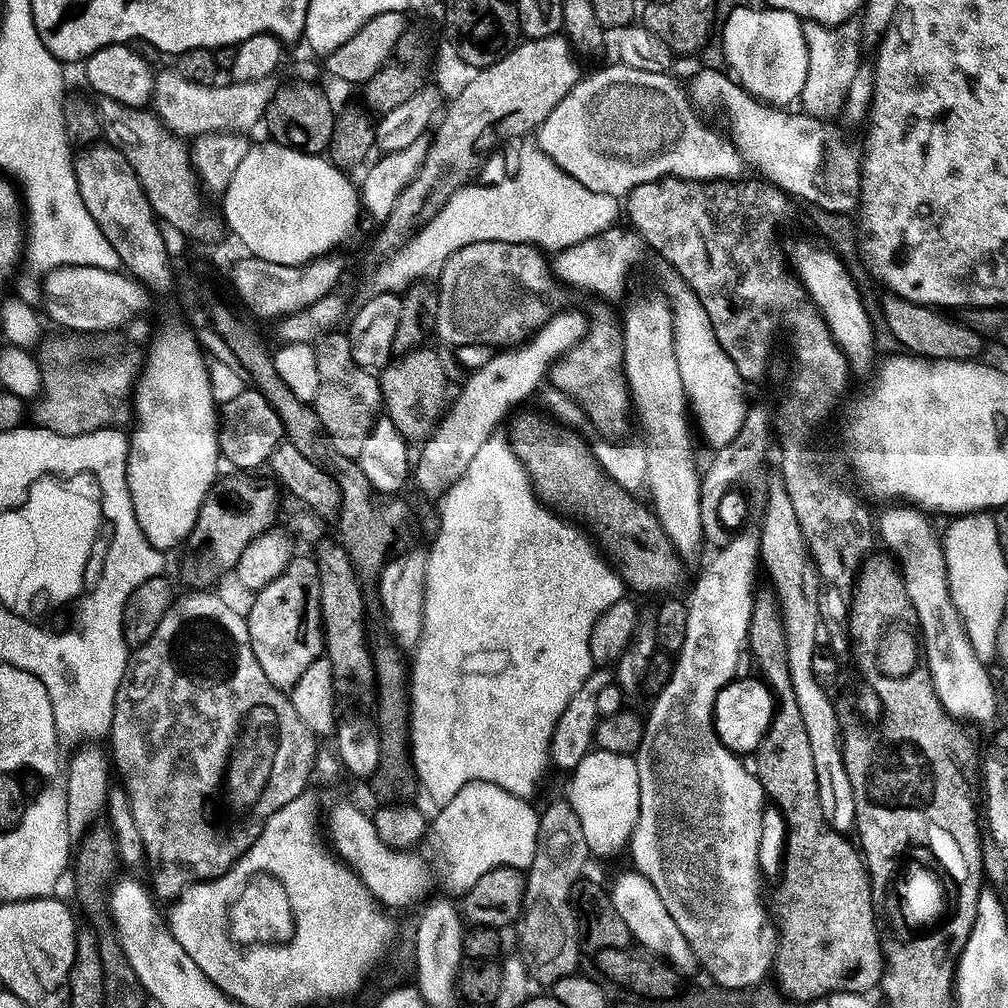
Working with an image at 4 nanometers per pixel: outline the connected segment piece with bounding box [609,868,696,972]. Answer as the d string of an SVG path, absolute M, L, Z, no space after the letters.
M632 868L628 870L615 878L609 889L609 896L612 897L614 908L630 930L633 941L656 953L678 970L685 972L695 969L695 956L686 942L685 935L675 925L674 918L671 918L666 904L660 899L653 884L637 870Z

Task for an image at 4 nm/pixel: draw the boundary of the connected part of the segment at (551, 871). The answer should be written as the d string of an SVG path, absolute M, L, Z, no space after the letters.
M560 798L560 800L554 801L544 812L541 811L539 817L535 856L525 877L523 906L516 923L516 930L518 930L522 948L520 949L521 955L528 965L529 977L535 983L540 982L545 986L551 986L562 976L570 976L577 971L578 956L581 956L582 950L576 936L576 916L572 912L571 894L573 886L585 873L583 870L587 860L590 860L591 852L586 846L586 838L583 837L582 824L578 819L578 814L575 814L567 799Z

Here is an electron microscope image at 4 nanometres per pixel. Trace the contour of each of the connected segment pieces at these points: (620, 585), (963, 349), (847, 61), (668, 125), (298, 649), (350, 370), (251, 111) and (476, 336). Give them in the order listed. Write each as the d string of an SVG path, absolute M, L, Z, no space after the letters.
M494 434L488 441L480 448L480 453L476 455L473 464L467 468L443 495L442 506L440 508L440 526L434 538L434 542L430 548L431 552L428 556L428 572L427 568L423 577L424 581L424 618L423 618L423 634L420 636L420 642L415 649L416 655L416 668L411 669L410 672L410 703L412 705L412 742L410 751L412 753L412 762L414 765L414 776L417 781L420 780L424 783L426 791L432 795L432 800L436 806L442 806L446 802L450 802L450 798L454 798L454 794L458 794L458 790L462 790L468 784L469 780L490 780L494 784L500 784L510 794L515 796L522 796L525 798L531 797L531 792L535 790L536 783L544 776L544 767L549 767L550 757L548 755L548 747L552 741L554 734L554 726L558 722L558 718L562 717L562 712L566 710L570 703L570 698L579 692L579 688L583 682L586 681L588 675L594 669L594 661L592 658L592 651L590 650L590 638L592 631L596 625L597 620L603 616L606 610L610 610L618 601L625 595L626 585L621 580L619 571L605 557L602 555L601 549L594 543L593 537L579 523L573 522L571 519L565 518L563 515L557 514L549 507L545 507L541 503L539 497L536 496L535 490L532 488L532 480L528 476L528 470L525 468L524 463L518 459L516 452L512 448L511 443L507 439L504 440L500 434Z
M885 295L884 300L884 324L894 339L904 339L904 344L909 353L925 356L927 360L976 360L979 352L986 346L986 340L970 330L969 327L959 323L951 315L937 310L932 306L908 306L901 296Z
M808 22L804 24L804 32L806 50L809 52L809 70L800 100L813 116L828 120L831 119L830 116L837 117L841 113L850 82L862 61L862 28L856 22L847 22L836 27Z
M614 62L609 68L600 68L587 76L588 73L554 106L541 122L536 136L540 142L539 151L565 171L568 178L582 182L588 190L598 194L624 198L634 186L663 180L665 176L683 176L685 180L729 180L743 175L746 165L739 151L725 135L720 136L700 121L697 107L689 93L680 89L674 75L651 73Z
M297 555L285 572L257 591L246 611L250 642L262 674L281 690L291 690L306 666L324 652L324 624L320 620L320 571L311 555Z
M338 331L323 333L314 344L318 362L318 394L314 407L338 454L357 458L376 420L382 416L380 381L375 371L354 360L349 333Z
M175 70L157 71L154 76L154 111L160 121L181 138L195 138L209 132L225 134L244 134L247 128L265 119L268 103L278 91L275 79L251 80L250 82L223 82L215 86L195 84Z
M504 241L463 246L449 258L438 277L435 339L451 346L521 345L557 311L556 286L549 257L538 247Z

